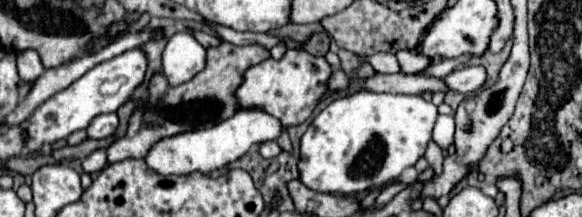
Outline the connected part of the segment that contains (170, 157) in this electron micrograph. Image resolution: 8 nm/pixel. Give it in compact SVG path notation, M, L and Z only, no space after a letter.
M240 110L232 118L206 128L206 130L194 130L194 132L182 132L172 138L160 140L148 154L146 164L156 170L158 174L170 176L170 174L192 174L192 172L212 172L218 170L240 156L244 156L254 144L262 144L268 140L276 140L284 132L284 126L280 126L278 118L272 118L270 114L264 114L264 110Z

